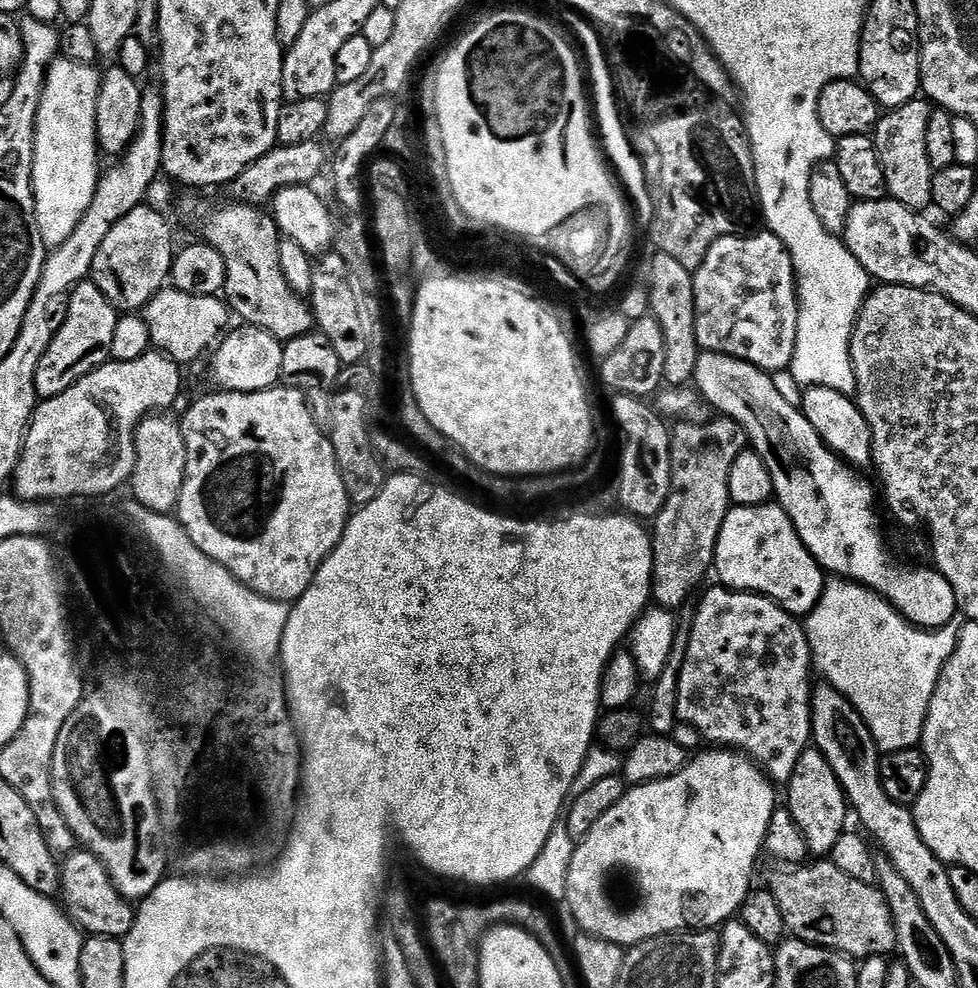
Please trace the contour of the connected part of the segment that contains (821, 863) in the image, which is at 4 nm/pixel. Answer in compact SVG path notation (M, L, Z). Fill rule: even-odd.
M820 858L791 870L784 870L780 881L771 885L770 891L778 902L778 910L782 910L788 932L795 939L817 944L820 948L830 948L834 952L843 952L845 956L851 956L857 961L864 960L867 956L888 956L896 952L894 918L879 887L876 884L857 882L847 874L842 874L842 870L838 870L838 866L834 866L831 859Z

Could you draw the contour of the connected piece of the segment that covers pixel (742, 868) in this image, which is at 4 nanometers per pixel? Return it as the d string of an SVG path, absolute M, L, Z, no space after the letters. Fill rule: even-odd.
M712 746L707 750L709 752L697 751L685 764L684 769L670 778L649 780L646 784L629 787L623 798L614 806L610 806L610 810L606 810L606 814L602 814L602 818L598 818L598 822L594 822L594 826L587 832L584 839L577 843L576 853L570 862L566 905L568 904L573 918L584 927L581 929L587 935L610 940L621 946L631 946L641 944L643 940L649 940L667 932L678 932L693 928L715 929L739 913L746 894L753 887L752 871L756 868L756 859L762 856L770 818L778 807L777 789L772 781L764 775L763 770L752 763L743 751L729 750L719 746Z

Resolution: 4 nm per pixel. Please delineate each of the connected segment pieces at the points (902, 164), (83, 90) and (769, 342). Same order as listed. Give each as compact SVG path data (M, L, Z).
M917 98L906 102L906 106L898 106L885 111L874 129L874 139L878 150L878 162L882 162L882 174L886 174L888 196L902 202L902 206L920 214L932 203L932 167L930 158L926 158L926 122L930 122L933 105L927 99Z
M63 58L53 60L46 74L36 114L36 137L32 139L32 189L36 203L36 225L45 249L62 246L94 198L102 168L96 165L96 111L101 73L91 64L79 64Z
M756 230L747 236L718 238L693 275L696 333L701 349L745 360L769 374L791 369L798 332L796 271L786 246L773 232Z

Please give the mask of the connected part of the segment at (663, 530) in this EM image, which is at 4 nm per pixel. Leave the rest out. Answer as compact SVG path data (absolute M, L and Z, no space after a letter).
M713 415L713 420L704 420L701 424L695 424L697 421L692 418L685 419L677 428L671 429L672 449L670 450L670 462L672 463L672 489L666 498L666 506L662 506L662 510L656 516L655 520L650 524L650 535L652 538L652 600L661 608L669 610L680 610L680 607L688 600L688 595L699 586L704 580L707 572L711 573L714 568L716 558L716 543L718 542L718 534L722 530L722 522L726 518L730 507L728 499L728 474L730 466L734 464L734 458L742 451L742 444L736 441L736 435L739 437L742 430L736 425L735 419L731 416Z

